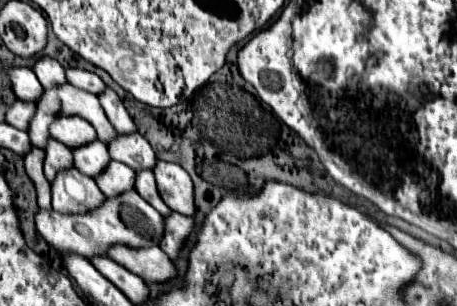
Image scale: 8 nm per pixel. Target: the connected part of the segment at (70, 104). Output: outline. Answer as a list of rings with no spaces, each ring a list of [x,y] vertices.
[[[63,83],[63,85],[55,85],[53,89],[43,89],[41,97],[37,99],[37,107],[35,107],[35,117],[31,119],[29,123],[29,139],[33,145],[45,149],[45,143],[47,143],[47,137],[49,137],[49,125],[51,121],[57,117],[57,115],[81,115],[83,119],[87,119],[95,131],[97,131],[97,137],[105,143],[109,141],[109,137],[113,137],[113,127],[111,123],[107,121],[101,105],[99,105],[99,99],[93,95],[93,93],[85,93],[83,89],[77,89],[75,85],[69,85],[69,83]]]

